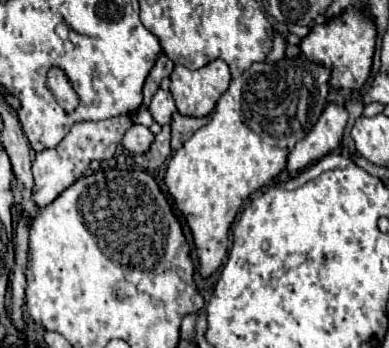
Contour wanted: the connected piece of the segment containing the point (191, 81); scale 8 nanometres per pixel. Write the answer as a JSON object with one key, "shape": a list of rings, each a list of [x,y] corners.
{"shape":[[[212,60],[200,70],[174,66],[170,74],[170,92],[176,108],[184,116],[208,116],[218,98],[228,90],[232,76],[224,60]]]}

